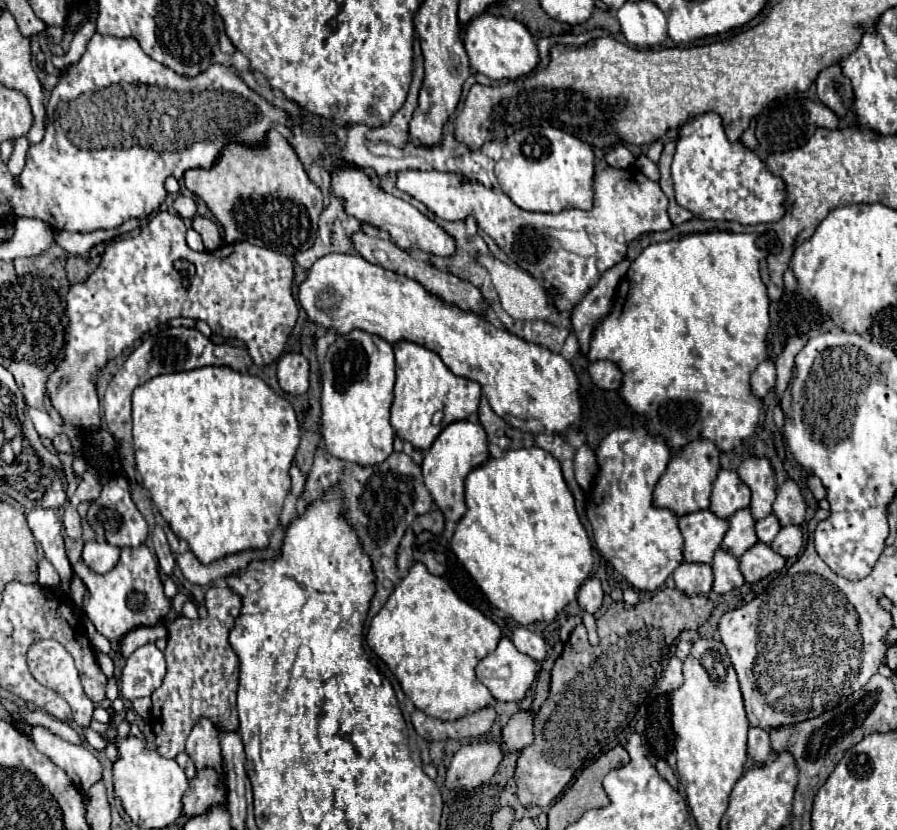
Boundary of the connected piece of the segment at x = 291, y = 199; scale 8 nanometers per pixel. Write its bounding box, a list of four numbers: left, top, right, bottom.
[185,131,325,255]

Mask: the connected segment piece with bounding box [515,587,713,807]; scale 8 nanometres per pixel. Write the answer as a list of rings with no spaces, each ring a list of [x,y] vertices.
[[[663,587],[659,589],[653,599],[637,603],[635,607],[627,609],[623,603],[613,603],[603,617],[597,619],[597,633],[599,643],[591,645],[585,637],[585,625],[577,625],[571,633],[569,641],[563,647],[561,657],[555,661],[551,671],[551,691],[545,703],[539,707],[535,717],[535,741],[525,747],[517,759],[515,769],[515,783],[517,783],[517,797],[519,801],[529,805],[547,807],[551,805],[573,779],[573,775],[601,757],[609,745],[623,733],[623,729],[635,717],[637,708],[641,705],[657,679],[657,663],[661,671],[661,655],[663,649],[675,641],[675,637],[683,629],[699,629],[707,617],[711,615],[713,603],[707,597],[689,597],[679,589]]]

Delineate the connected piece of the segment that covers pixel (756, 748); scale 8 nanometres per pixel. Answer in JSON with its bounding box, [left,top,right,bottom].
[747,727,771,767]

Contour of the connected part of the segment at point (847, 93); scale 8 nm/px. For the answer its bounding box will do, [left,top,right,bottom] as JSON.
[817,65,853,121]

